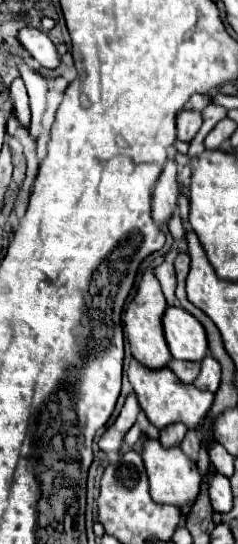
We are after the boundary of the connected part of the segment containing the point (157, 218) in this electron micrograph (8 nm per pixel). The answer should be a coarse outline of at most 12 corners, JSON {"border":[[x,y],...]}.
{"border":[[173,159],[153,189],[153,221],[167,223],[179,199]]}

